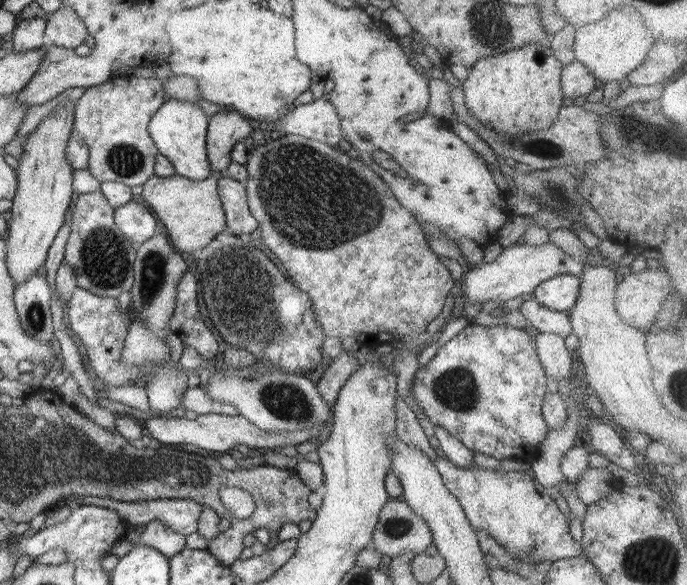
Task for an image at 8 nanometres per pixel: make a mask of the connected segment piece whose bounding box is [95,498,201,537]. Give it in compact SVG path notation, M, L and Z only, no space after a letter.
M97 498L95 504L117 512L119 518L130 525L146 525L149 520L159 520L184 537L197 531L201 513L200 506L188 499L119 502L111 498Z

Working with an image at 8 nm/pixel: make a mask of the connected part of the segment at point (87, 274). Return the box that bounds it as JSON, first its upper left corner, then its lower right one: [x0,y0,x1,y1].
[63,190,136,298]

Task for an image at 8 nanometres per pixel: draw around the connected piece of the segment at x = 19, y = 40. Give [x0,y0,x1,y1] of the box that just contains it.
[9,13,46,54]

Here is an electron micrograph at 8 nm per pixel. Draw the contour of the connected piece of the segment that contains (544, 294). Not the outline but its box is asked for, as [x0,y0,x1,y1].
[530,274,579,312]

